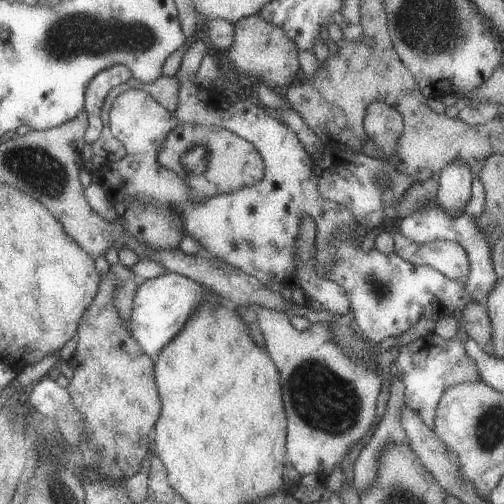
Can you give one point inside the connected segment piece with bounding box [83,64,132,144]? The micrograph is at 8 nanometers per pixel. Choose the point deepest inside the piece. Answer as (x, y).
(97, 87)

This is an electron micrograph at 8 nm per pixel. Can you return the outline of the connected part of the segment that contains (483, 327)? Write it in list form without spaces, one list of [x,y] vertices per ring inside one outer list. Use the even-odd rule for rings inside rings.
[[[472,301],[463,306],[458,328],[465,332],[467,337],[479,343],[481,347],[491,342],[491,323],[482,303]]]

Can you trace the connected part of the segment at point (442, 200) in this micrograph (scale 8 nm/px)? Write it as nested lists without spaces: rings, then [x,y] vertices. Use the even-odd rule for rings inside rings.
[[[451,161],[440,168],[436,206],[449,216],[469,214],[466,206],[470,199],[472,178],[471,170],[465,161],[459,164]]]

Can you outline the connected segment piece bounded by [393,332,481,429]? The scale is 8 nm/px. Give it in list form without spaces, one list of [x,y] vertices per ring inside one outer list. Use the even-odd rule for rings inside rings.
[[[429,332],[424,337],[399,346],[394,376],[404,384],[404,405],[419,415],[419,418],[431,429],[434,425],[436,406],[443,390],[447,386],[464,382],[479,382],[475,362],[465,354],[465,348],[455,338],[442,339]]]

